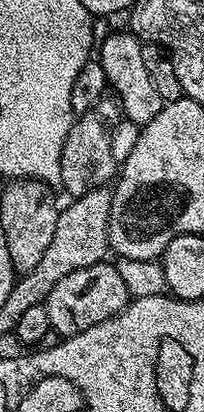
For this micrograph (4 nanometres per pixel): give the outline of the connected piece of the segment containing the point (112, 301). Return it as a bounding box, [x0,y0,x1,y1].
[44,260,130,338]

